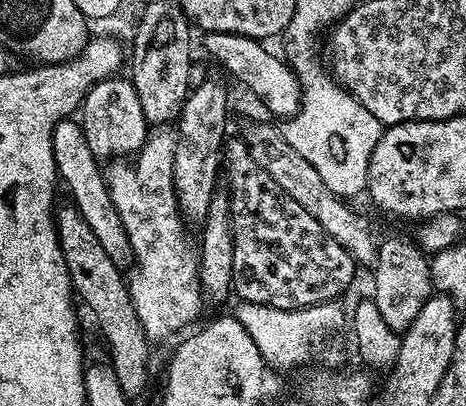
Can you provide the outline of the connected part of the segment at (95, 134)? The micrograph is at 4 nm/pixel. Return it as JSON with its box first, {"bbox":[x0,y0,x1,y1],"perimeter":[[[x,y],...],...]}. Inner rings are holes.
{"bbox":[79,78,147,161],"perimeter":[[[121,78],[105,79],[90,87],[79,108],[79,124],[86,135],[87,144],[100,161],[136,156],[147,138],[147,124],[143,117],[143,105],[139,105],[139,93],[135,93],[128,78]]]}

